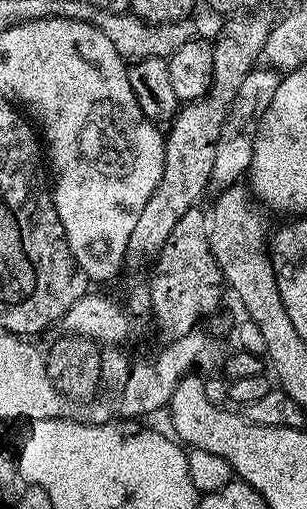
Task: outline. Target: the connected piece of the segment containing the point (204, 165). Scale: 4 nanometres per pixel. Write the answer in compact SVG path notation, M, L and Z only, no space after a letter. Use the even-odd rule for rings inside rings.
M230 17L217 42L212 43L213 86L208 95L198 102L182 105L168 127L163 176L155 192L151 192L151 200L147 200L131 232L128 253L132 257L133 254L137 258L160 254L161 246L167 244L167 236L171 236L175 224L179 224L179 219L200 203L197 201L204 196L205 189L210 189L215 150L229 120L229 110L233 107L239 88L243 88L243 80L247 80L249 73L258 65L271 27L270 19L241 17Z

